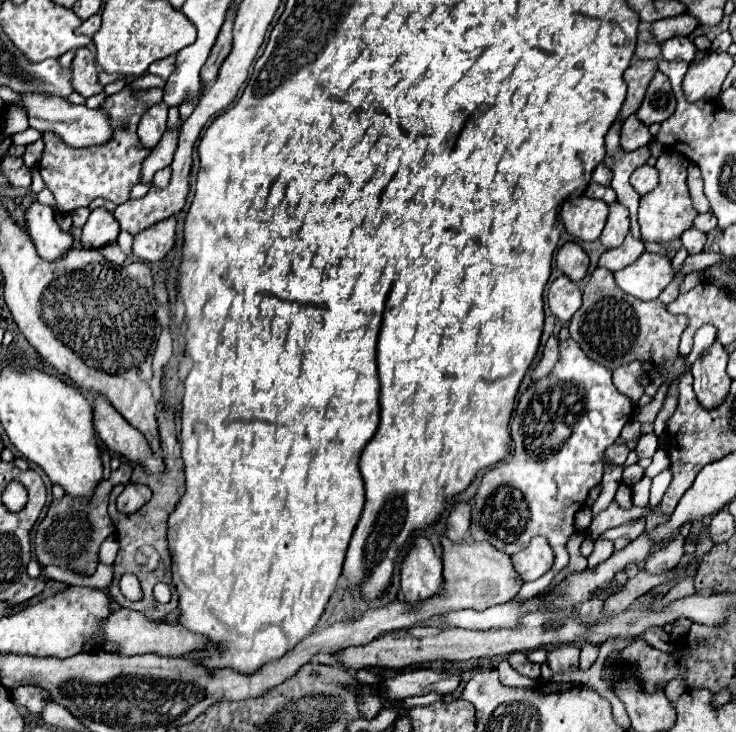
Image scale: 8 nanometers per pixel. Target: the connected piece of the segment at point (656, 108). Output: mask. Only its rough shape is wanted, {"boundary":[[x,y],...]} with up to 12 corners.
{"boundary":[[658,70],[636,116],[646,126],[676,108],[670,80]]}

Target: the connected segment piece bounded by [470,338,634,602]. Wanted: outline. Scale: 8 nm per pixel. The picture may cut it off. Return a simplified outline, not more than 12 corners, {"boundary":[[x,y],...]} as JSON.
{"boundary":[[572,338],[512,414],[514,456],[484,474],[472,538],[534,536],[568,564],[574,514],[634,416]]}

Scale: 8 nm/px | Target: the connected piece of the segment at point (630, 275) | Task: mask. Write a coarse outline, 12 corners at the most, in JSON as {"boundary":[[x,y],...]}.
{"boundary":[[644,252],[614,272],[620,290],[654,300],[672,282],[670,260]]}

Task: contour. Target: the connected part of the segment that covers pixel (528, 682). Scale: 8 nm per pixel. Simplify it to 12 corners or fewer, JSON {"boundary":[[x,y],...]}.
{"boundary":[[506,660],[498,664],[506,686],[535,688],[536,680],[520,676]]}

